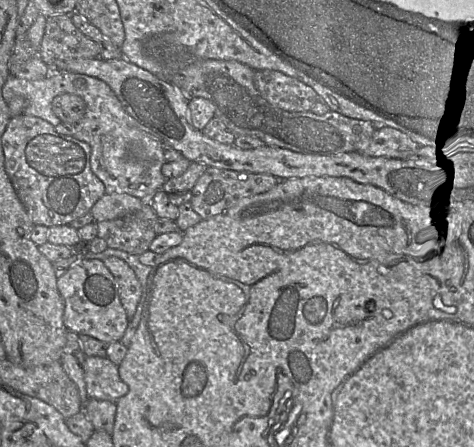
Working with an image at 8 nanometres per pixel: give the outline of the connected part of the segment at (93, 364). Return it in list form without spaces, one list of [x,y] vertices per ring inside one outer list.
[[[86,356],[83,363],[84,381],[88,397],[116,403],[126,395],[128,386],[118,373],[118,366],[108,357]]]

